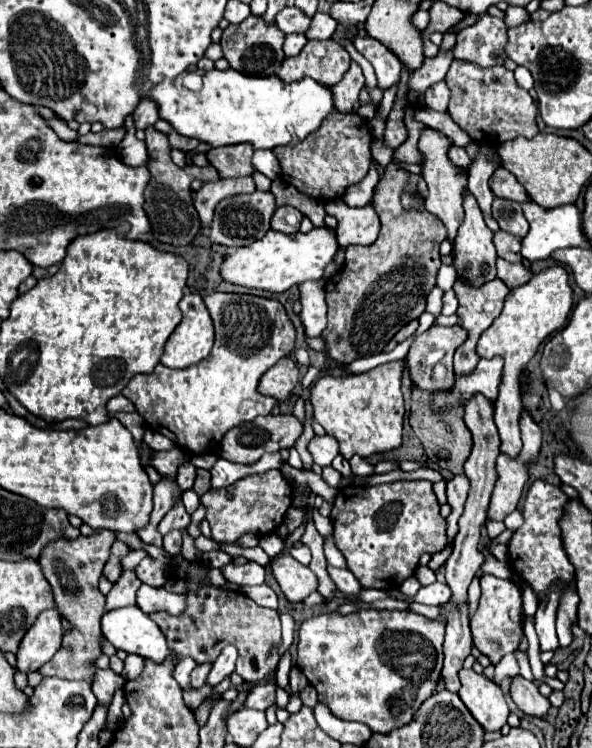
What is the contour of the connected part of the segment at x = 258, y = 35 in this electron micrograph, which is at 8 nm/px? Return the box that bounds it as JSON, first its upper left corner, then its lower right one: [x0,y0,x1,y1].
[220,16,284,76]

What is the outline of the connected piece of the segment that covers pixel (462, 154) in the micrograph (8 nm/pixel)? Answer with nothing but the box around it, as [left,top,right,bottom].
[448,145,472,168]

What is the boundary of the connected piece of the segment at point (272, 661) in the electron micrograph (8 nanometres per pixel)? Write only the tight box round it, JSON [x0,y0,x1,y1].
[150,588,280,682]

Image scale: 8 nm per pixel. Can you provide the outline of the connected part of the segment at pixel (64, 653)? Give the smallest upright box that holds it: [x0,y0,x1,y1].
[38,530,114,682]

